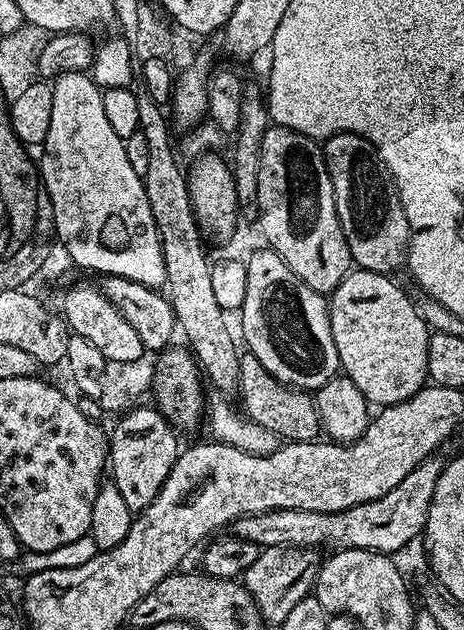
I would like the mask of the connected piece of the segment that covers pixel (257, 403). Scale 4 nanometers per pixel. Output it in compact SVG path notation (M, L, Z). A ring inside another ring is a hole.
M245 352L240 359L240 386L238 400L240 399L243 412L266 431L274 431L274 435L289 441L314 441L321 432L320 417L316 413L316 398L311 392L302 389L293 389L291 385L283 385L253 353Z

